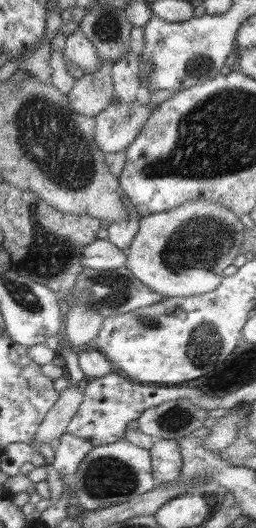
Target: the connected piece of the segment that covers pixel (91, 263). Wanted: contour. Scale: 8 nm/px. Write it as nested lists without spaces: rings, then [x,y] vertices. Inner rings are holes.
[[[94,239],[82,251],[80,257],[82,268],[94,270],[115,270],[125,267],[126,255],[120,252],[108,239]]]

